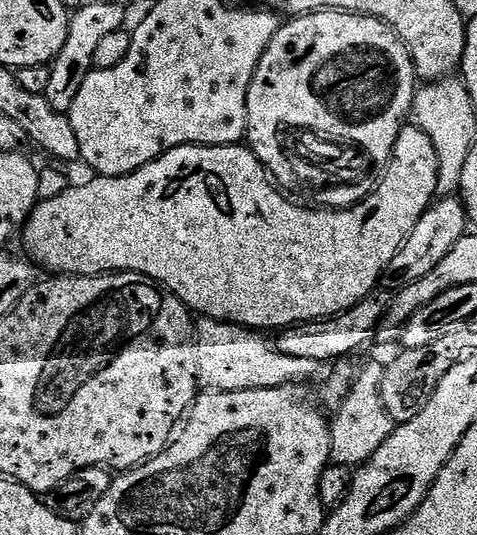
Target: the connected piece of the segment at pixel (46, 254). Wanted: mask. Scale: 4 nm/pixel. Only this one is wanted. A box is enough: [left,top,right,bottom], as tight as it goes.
[23,122,439,330]

